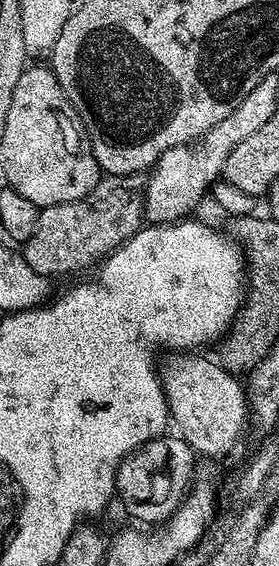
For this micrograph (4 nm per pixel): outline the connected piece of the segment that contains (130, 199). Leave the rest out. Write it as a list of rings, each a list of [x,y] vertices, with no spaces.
[[[104,175],[82,199],[43,206],[30,239],[22,245],[26,263],[30,263],[34,271],[45,275],[80,273],[91,265],[99,266],[118,246],[141,229],[145,184],[145,178],[140,175]]]

